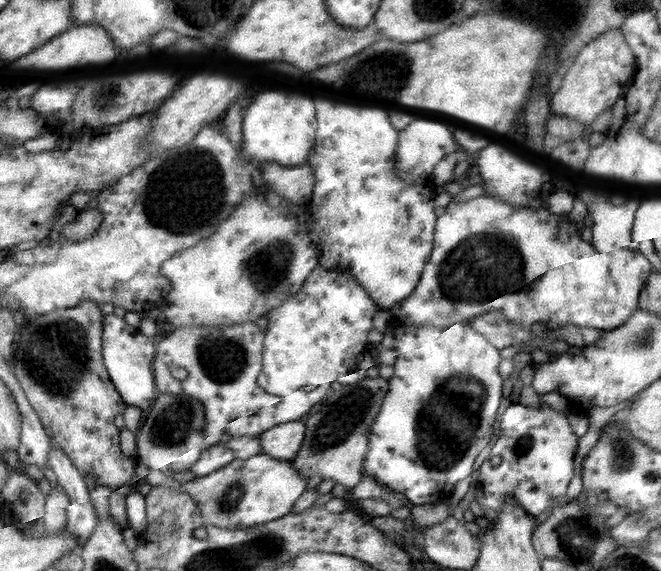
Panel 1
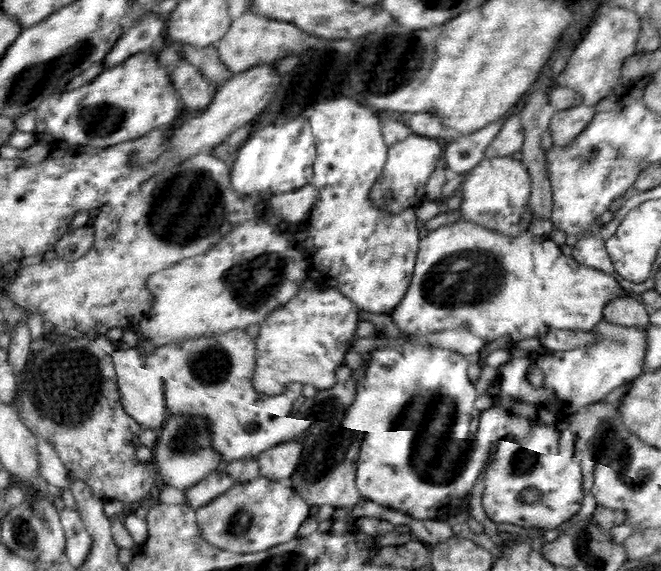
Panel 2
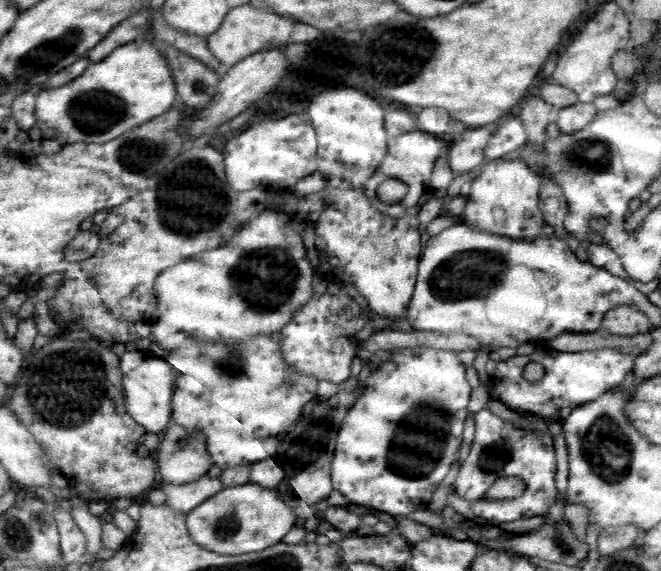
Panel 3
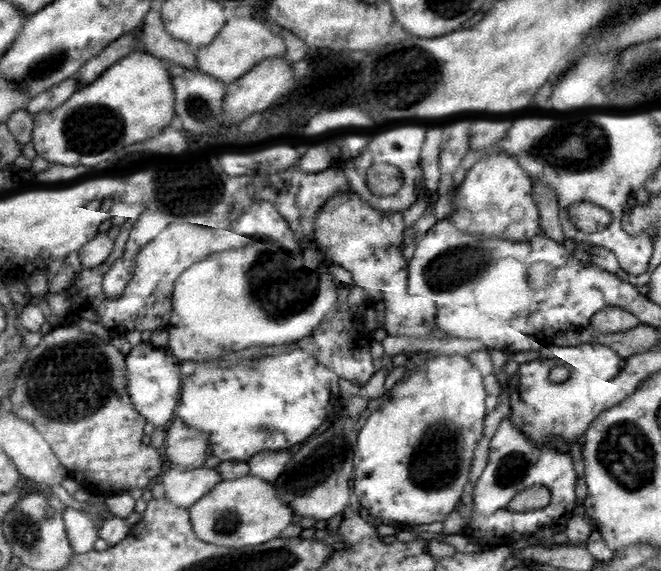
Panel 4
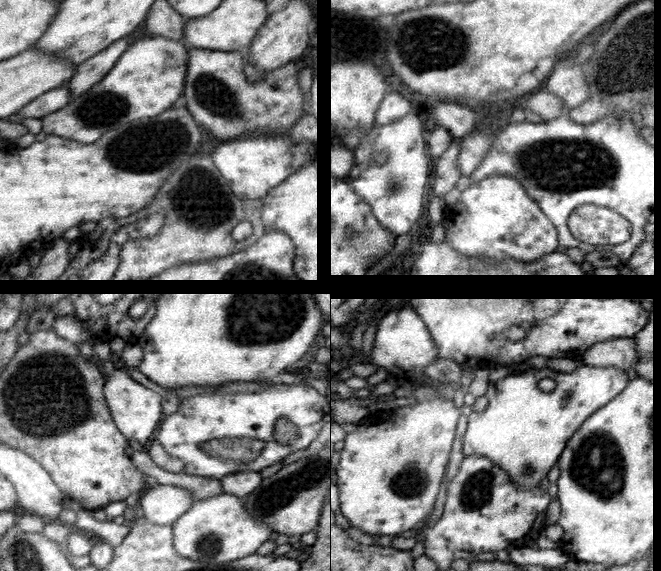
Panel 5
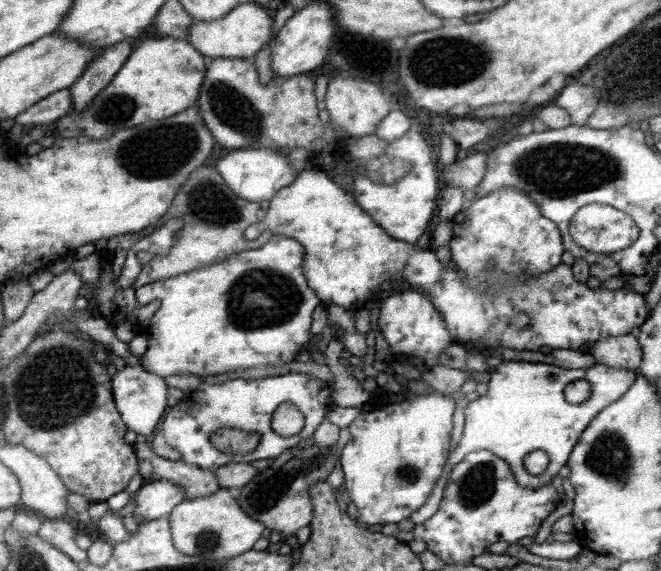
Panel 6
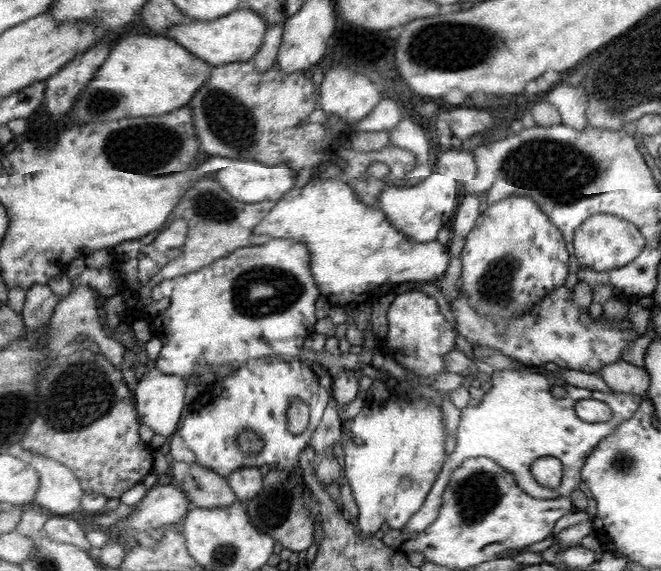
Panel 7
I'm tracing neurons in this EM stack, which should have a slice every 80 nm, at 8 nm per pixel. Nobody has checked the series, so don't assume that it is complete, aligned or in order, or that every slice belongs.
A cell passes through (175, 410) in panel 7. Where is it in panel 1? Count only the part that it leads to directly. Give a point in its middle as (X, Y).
(128, 354)

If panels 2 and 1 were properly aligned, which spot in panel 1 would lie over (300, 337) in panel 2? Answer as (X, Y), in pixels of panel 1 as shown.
(315, 337)

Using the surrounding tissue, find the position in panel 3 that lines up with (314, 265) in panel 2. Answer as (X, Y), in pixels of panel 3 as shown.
(322, 260)

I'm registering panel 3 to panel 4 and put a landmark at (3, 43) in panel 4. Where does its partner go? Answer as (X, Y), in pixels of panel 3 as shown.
(8, 30)

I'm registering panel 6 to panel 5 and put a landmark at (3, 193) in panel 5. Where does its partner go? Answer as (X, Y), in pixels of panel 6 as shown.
(15, 206)

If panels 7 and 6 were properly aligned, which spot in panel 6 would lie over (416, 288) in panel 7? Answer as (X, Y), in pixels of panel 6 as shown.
(406, 289)

